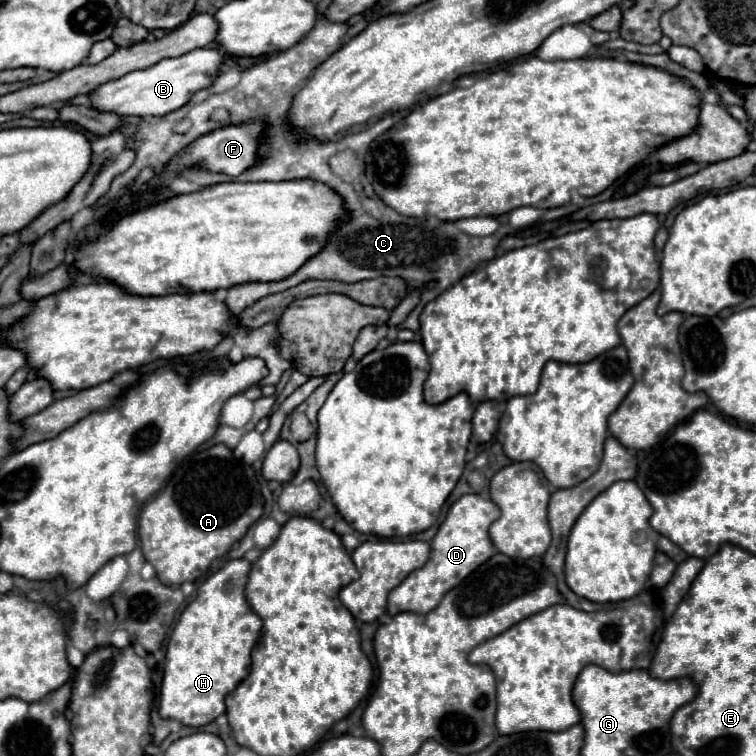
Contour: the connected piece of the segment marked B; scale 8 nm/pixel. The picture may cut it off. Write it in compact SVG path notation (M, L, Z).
M198 48L176 58L164 58L144 70L128 72L108 84L100 84L100 88L88 94L90 106L98 112L114 112L118 116L164 116L184 106L196 90L208 88L218 76L220 64L222 54L214 48Z

